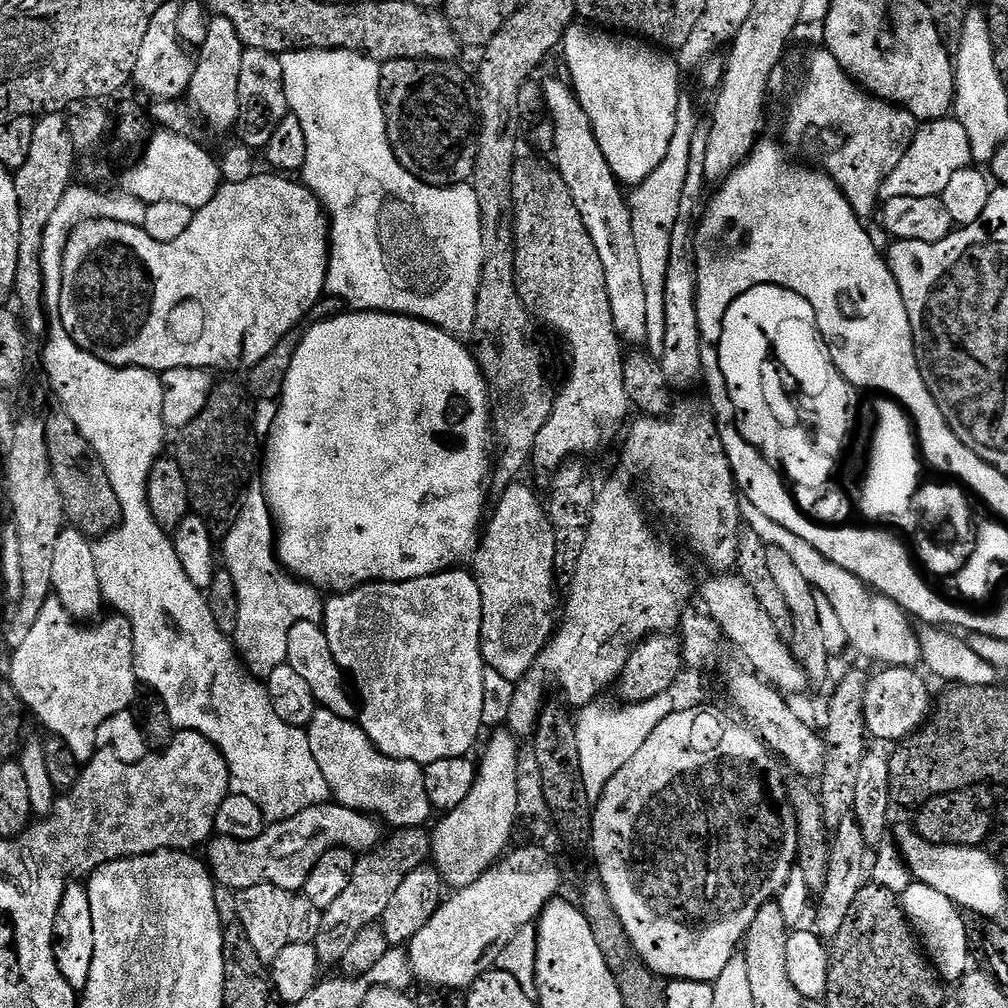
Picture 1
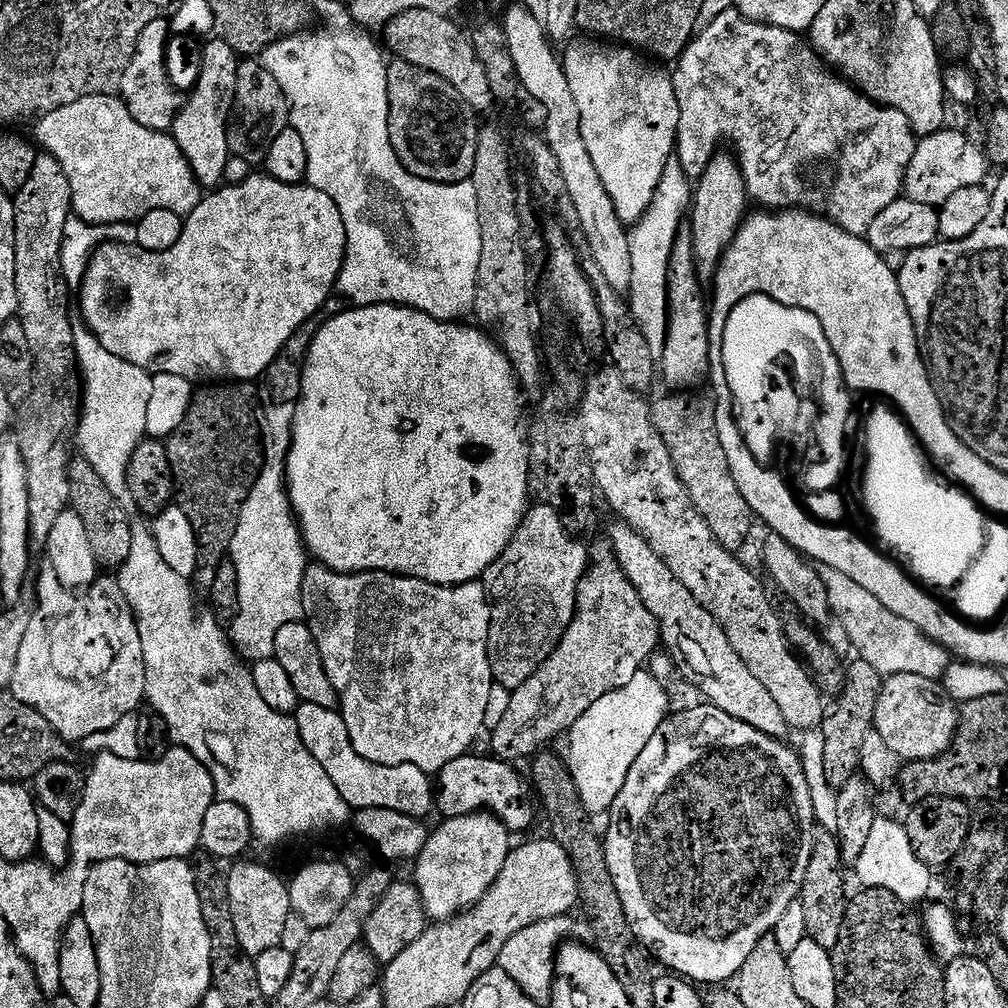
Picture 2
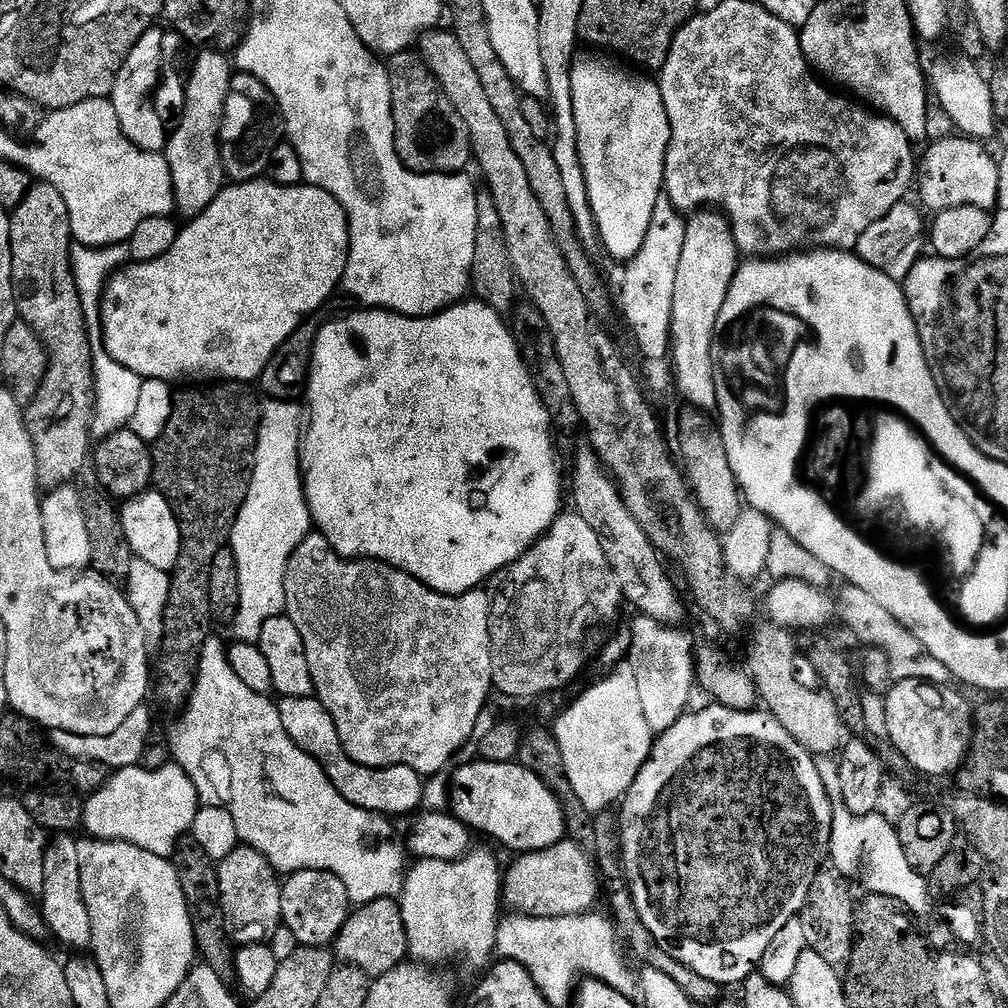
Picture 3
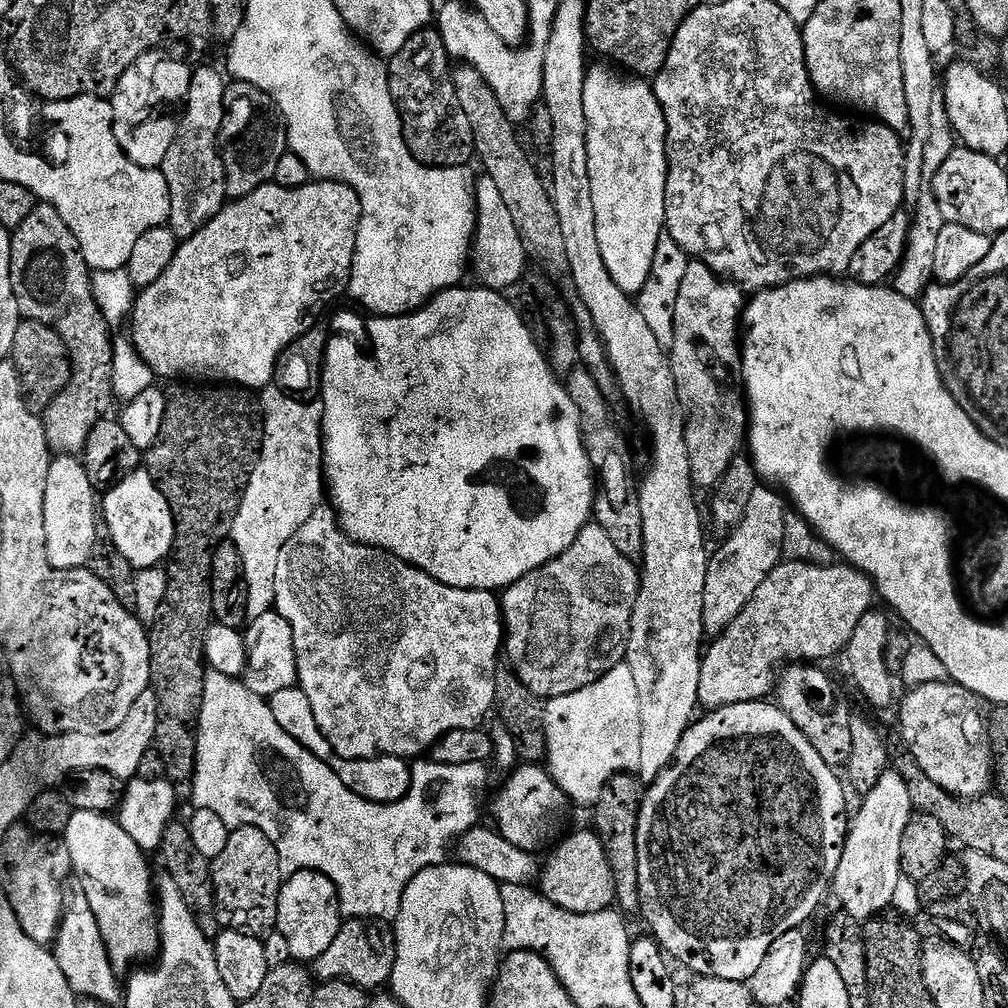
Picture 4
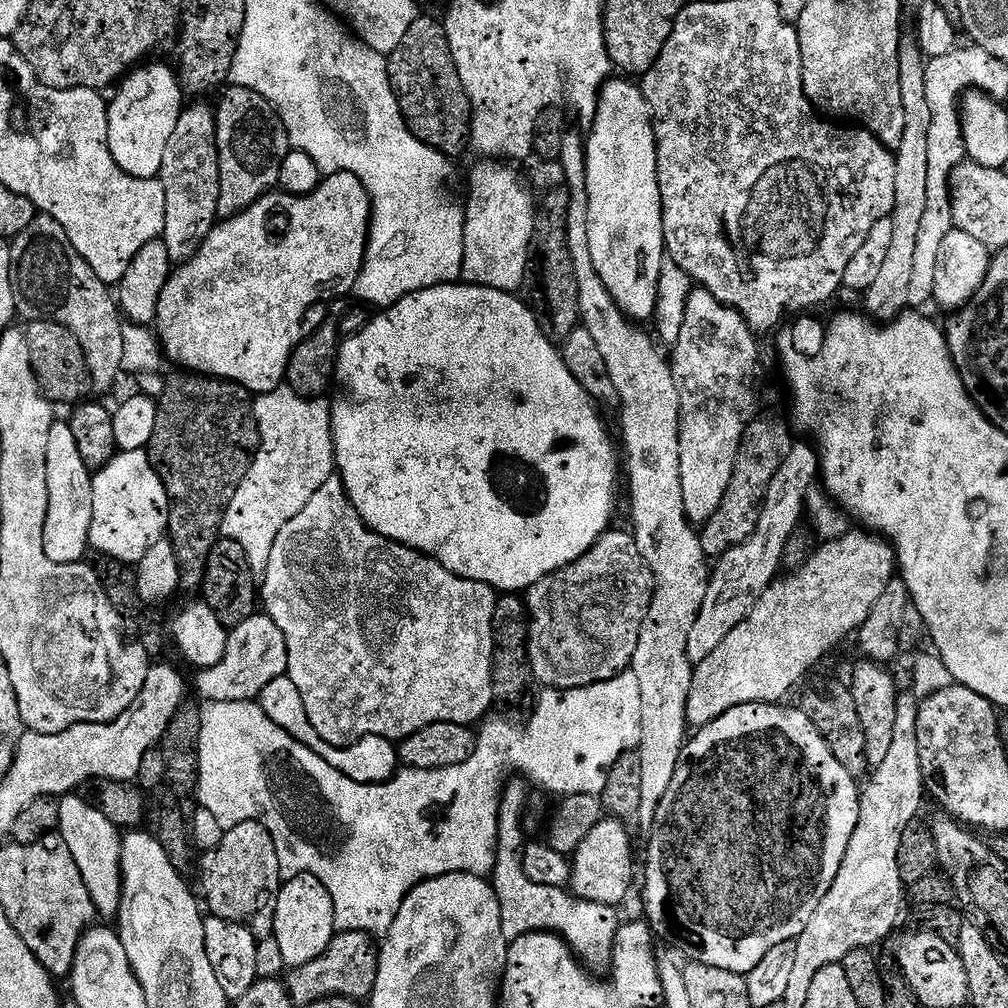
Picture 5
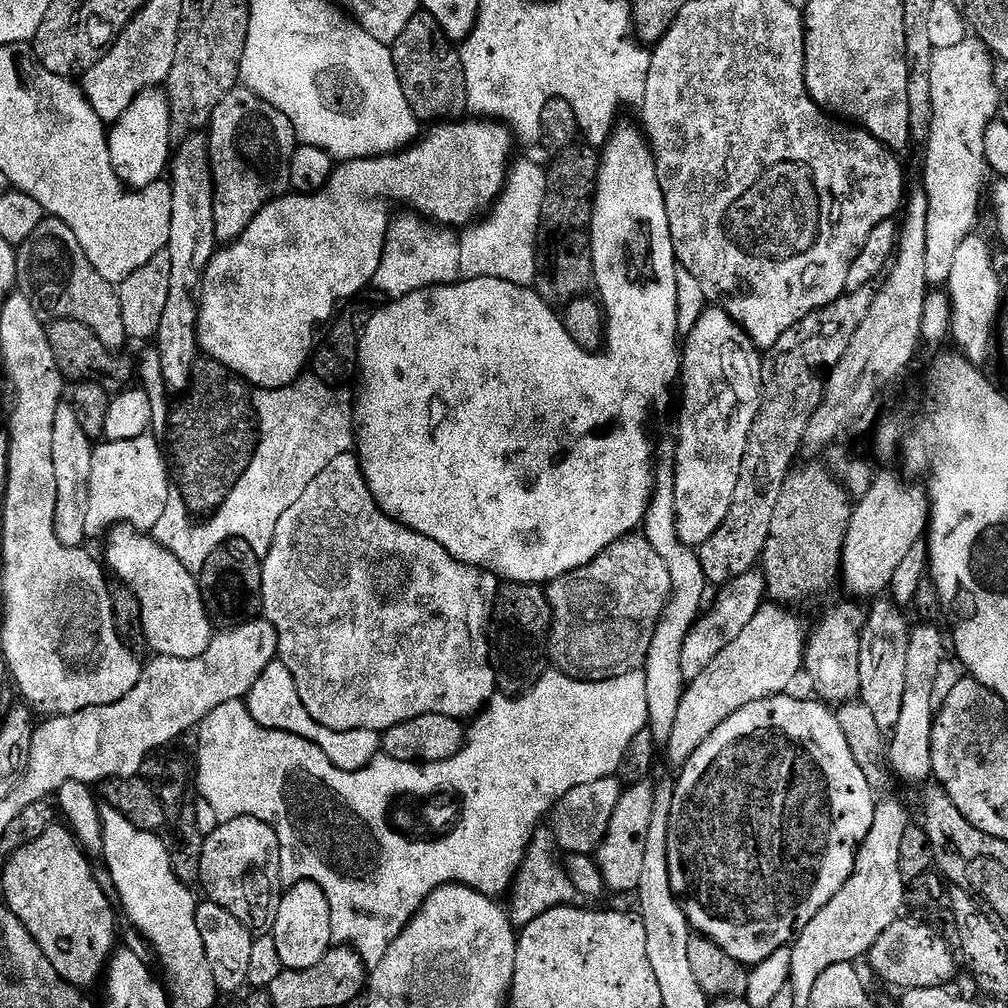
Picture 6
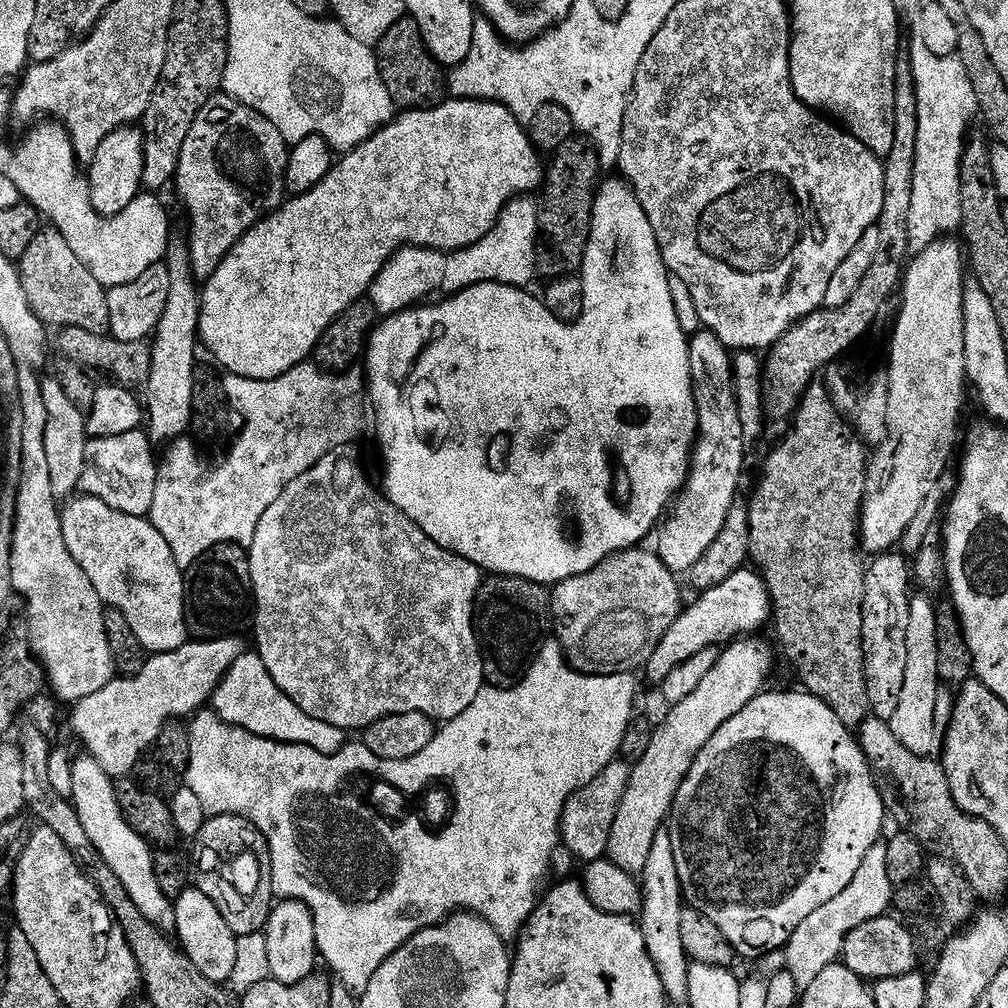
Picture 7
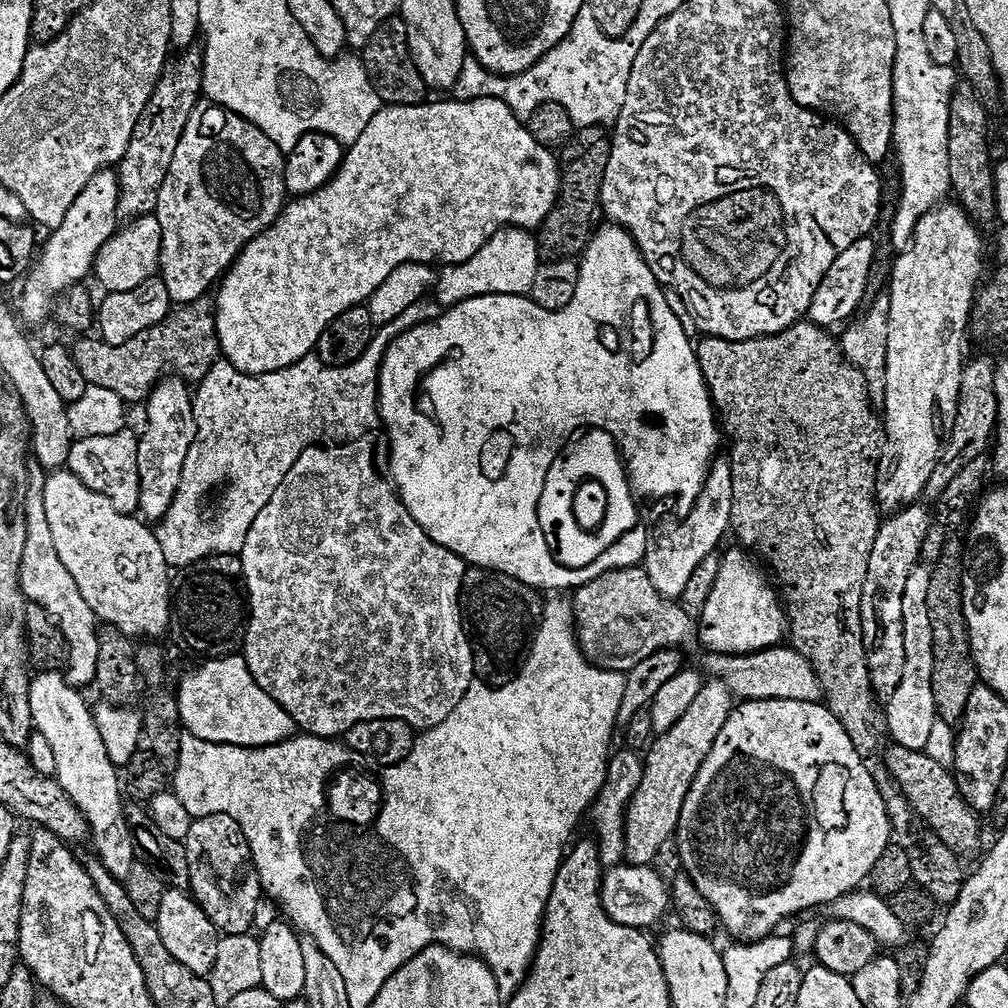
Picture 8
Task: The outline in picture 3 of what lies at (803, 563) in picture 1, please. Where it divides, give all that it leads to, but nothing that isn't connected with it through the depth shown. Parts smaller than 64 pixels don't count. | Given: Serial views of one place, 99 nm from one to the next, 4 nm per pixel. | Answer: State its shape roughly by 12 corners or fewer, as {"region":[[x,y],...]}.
{"region":[[866,590],[838,594],[840,620],[888,654],[893,681],[953,679]]}

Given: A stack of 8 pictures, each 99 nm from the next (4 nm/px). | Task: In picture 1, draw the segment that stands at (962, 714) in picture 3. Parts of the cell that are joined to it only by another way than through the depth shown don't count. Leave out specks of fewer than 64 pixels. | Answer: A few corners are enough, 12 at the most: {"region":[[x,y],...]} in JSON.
{"region":[[885,667],[868,681],[864,727],[903,742],[930,715],[915,667]]}

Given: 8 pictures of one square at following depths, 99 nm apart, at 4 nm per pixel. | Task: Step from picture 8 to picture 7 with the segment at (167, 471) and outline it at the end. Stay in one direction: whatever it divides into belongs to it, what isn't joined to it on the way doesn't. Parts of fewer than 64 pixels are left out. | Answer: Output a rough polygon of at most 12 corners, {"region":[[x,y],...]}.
{"region":[[169,247],[170,298],[150,344],[146,432],[194,420],[202,300],[187,247]]}

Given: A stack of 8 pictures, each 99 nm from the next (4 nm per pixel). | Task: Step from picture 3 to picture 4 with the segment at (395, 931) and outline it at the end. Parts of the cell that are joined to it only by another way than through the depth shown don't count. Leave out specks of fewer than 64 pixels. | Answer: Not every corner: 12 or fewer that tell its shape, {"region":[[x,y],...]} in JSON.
{"region":[[345,919],[314,961],[317,981],[365,990],[389,983],[396,934]]}

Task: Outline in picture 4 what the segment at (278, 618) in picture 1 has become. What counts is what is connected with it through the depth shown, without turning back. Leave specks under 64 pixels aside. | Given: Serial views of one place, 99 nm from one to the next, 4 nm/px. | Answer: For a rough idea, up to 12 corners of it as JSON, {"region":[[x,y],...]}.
{"region":[[275,386],[240,519],[249,621],[282,546],[326,500],[321,405]]}

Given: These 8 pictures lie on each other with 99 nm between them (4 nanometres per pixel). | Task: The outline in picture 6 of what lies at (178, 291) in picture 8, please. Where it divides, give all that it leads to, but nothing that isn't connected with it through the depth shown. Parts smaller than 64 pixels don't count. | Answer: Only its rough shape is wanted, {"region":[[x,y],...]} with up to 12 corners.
{"region":[[225,102],[206,125],[210,228],[239,238],[273,199],[276,140]]}

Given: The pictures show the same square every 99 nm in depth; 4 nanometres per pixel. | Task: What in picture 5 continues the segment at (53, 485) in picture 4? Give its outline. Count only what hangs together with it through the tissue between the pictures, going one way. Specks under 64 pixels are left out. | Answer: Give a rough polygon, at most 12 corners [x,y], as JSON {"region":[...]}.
{"region":[[69,423],[46,444],[43,553],[81,563],[90,548],[92,474]]}

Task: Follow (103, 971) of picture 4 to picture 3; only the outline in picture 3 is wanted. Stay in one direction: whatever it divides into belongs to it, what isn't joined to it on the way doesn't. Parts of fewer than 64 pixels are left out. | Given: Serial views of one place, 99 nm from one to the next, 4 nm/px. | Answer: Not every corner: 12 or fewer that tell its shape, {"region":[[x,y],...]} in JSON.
{"region":[[49,839],[42,915],[72,948],[92,942],[78,840]]}

